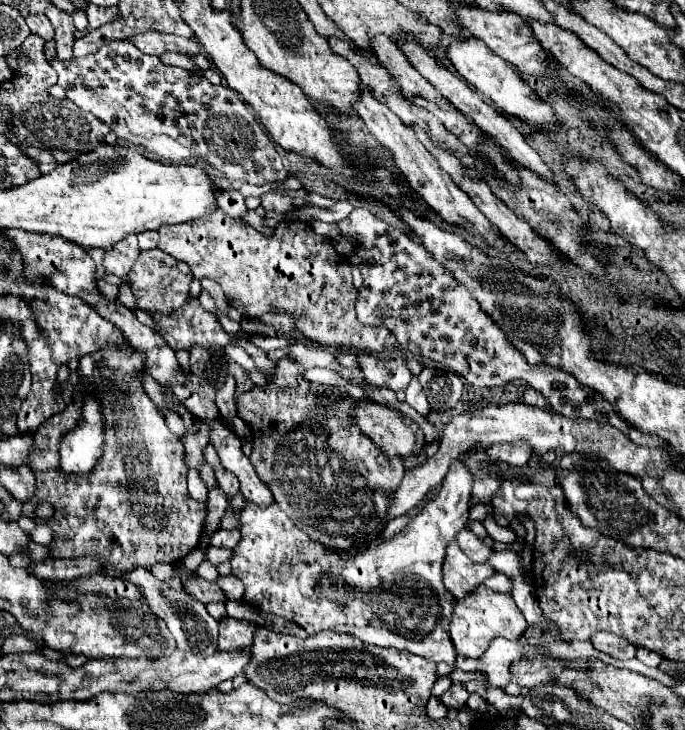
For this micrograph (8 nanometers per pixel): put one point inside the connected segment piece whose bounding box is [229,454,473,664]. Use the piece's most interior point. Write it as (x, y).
(391, 594)

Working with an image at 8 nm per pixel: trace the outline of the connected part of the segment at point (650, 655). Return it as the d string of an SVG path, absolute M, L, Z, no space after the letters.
M635 646L635 650L637 650L637 660L639 660L639 662L643 662L643 664L647 664L647 666L653 666L653 668L659 666L659 660L661 660L659 653L645 650L645 648L641 648L641 646Z

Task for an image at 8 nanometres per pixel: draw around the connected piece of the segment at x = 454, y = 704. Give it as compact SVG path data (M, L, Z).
M453 684L453 686L441 696L441 700L443 700L449 708L463 708L465 702L467 702L467 696L469 696L469 692L465 690L463 684Z

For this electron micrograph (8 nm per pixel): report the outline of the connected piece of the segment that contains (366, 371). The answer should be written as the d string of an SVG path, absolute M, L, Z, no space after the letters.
M357 354L357 360L361 364L363 378L373 386L399 392L405 390L411 380L411 372L405 366L405 360L379 360L367 354Z

